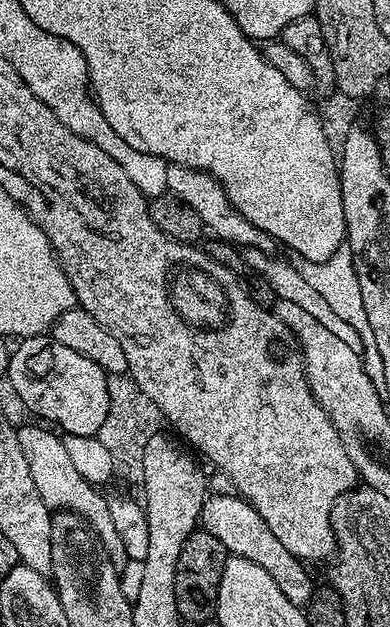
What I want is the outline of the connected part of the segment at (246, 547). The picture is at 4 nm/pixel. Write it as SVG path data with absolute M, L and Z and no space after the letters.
M215 493L203 500L202 530L213 533L213 537L217 537L221 545L225 545L228 556L244 558L261 565L261 569L265 569L265 573L269 573L269 577L277 581L277 589L281 589L281 593L285 593L285 597L289 597L295 607L306 608L317 588L316 581L311 580L311 575L307 572L310 571L308 564L293 557L293 553L289 553L289 549L285 549L285 545L277 541L277 536L270 531L269 525L265 525L261 513L257 513L253 505L249 505L238 494L227 494Z

